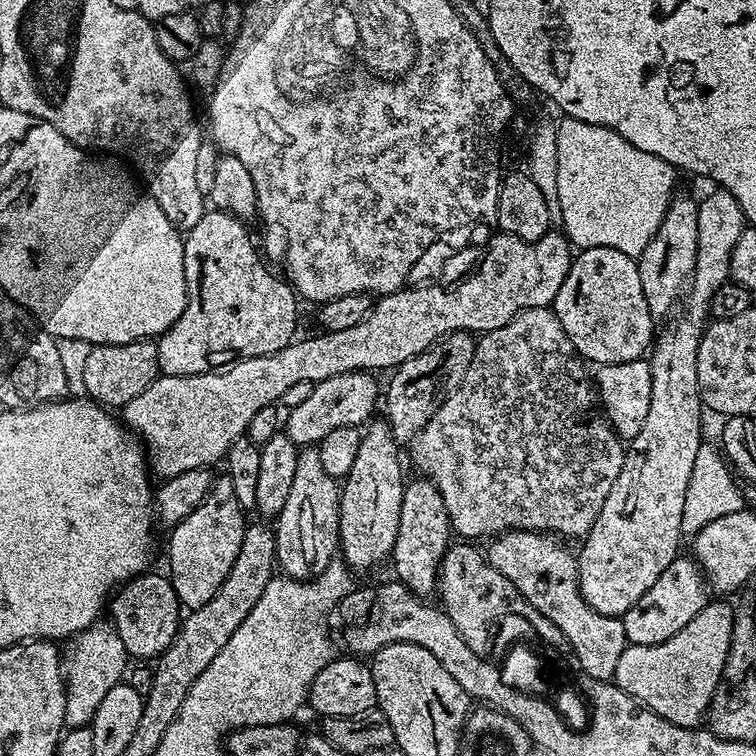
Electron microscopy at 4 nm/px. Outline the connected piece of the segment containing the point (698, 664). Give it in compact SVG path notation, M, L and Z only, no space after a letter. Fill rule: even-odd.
M712 600L666 642L650 647L629 644L618 658L613 683L667 721L683 728L697 727L707 715L725 668L735 617L735 610Z

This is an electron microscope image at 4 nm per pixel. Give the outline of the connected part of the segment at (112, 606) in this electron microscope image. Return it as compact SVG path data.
M137 574L113 593L108 603L108 616L122 639L129 657L136 662L152 662L174 642L180 629L182 605L167 575Z

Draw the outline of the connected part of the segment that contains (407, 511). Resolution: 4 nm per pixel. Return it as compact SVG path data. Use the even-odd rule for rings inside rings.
M427 478L409 479L404 485L401 513L398 514L398 532L390 555L396 571L395 579L404 584L415 596L428 598L437 591L440 563L453 539L452 523L446 514L442 494Z

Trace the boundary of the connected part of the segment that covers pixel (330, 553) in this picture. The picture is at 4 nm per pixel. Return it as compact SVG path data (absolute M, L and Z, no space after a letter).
M301 447L286 506L282 506L274 518L276 562L283 575L294 580L310 580L324 573L337 559L340 548L340 493L337 477L326 474L322 466L319 447Z

